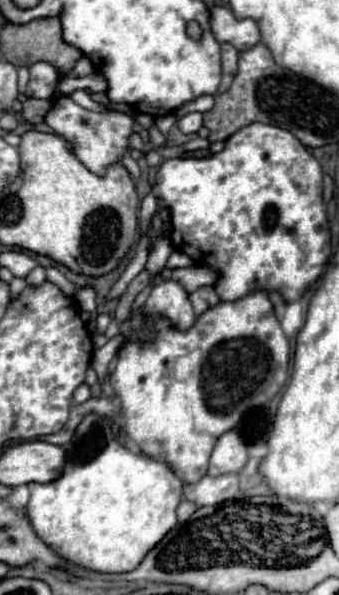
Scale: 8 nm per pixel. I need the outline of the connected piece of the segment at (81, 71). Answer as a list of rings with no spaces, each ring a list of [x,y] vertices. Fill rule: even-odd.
[[[82,57],[82,59],[76,63],[76,67],[74,67],[74,71],[72,71],[72,77],[86,77],[86,75],[90,75],[90,73],[94,73],[94,67],[92,67],[90,59]]]

